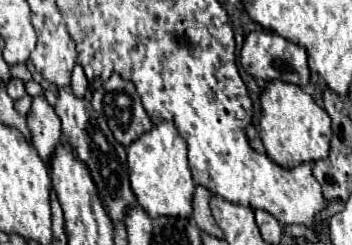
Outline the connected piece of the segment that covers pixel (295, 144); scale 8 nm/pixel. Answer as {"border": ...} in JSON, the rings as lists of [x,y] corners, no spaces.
{"border":[[[271,81],[267,83],[261,95],[261,123],[259,135],[267,149],[267,155],[277,165],[291,169],[301,163],[319,161],[329,155],[329,141],[331,141],[331,119],[323,107],[319,107],[311,95],[307,95],[301,87]]]}

